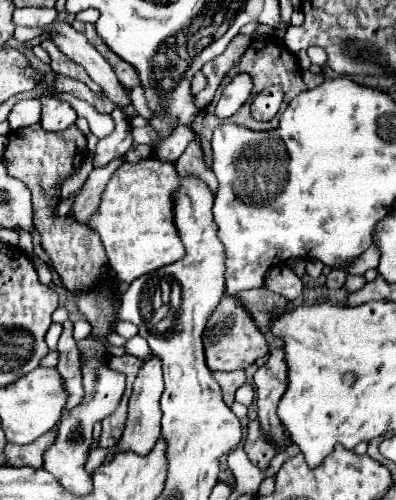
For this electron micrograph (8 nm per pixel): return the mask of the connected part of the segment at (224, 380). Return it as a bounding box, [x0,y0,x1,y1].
[214,370,246,406]

